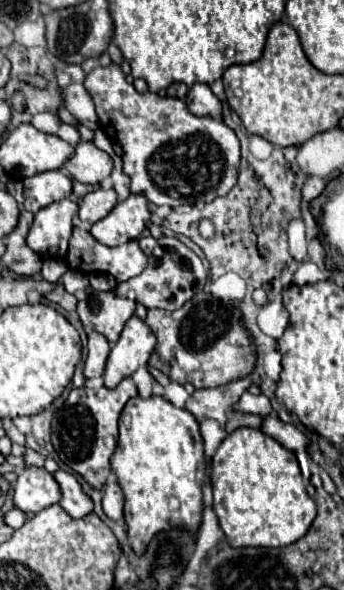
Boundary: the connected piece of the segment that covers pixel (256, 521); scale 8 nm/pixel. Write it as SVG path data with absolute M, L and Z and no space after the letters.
M238 428L212 456L214 512L234 548L282 548L300 540L316 518L316 504L306 491L296 454L258 428Z

